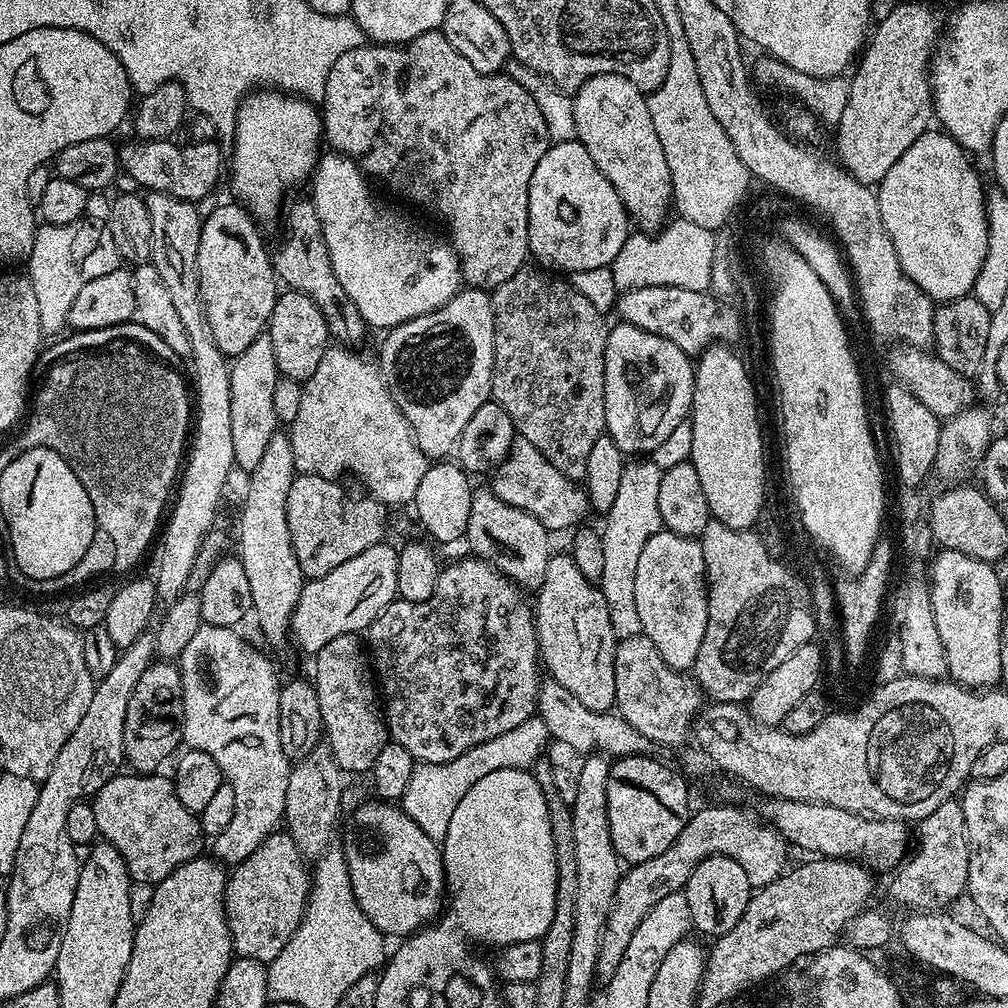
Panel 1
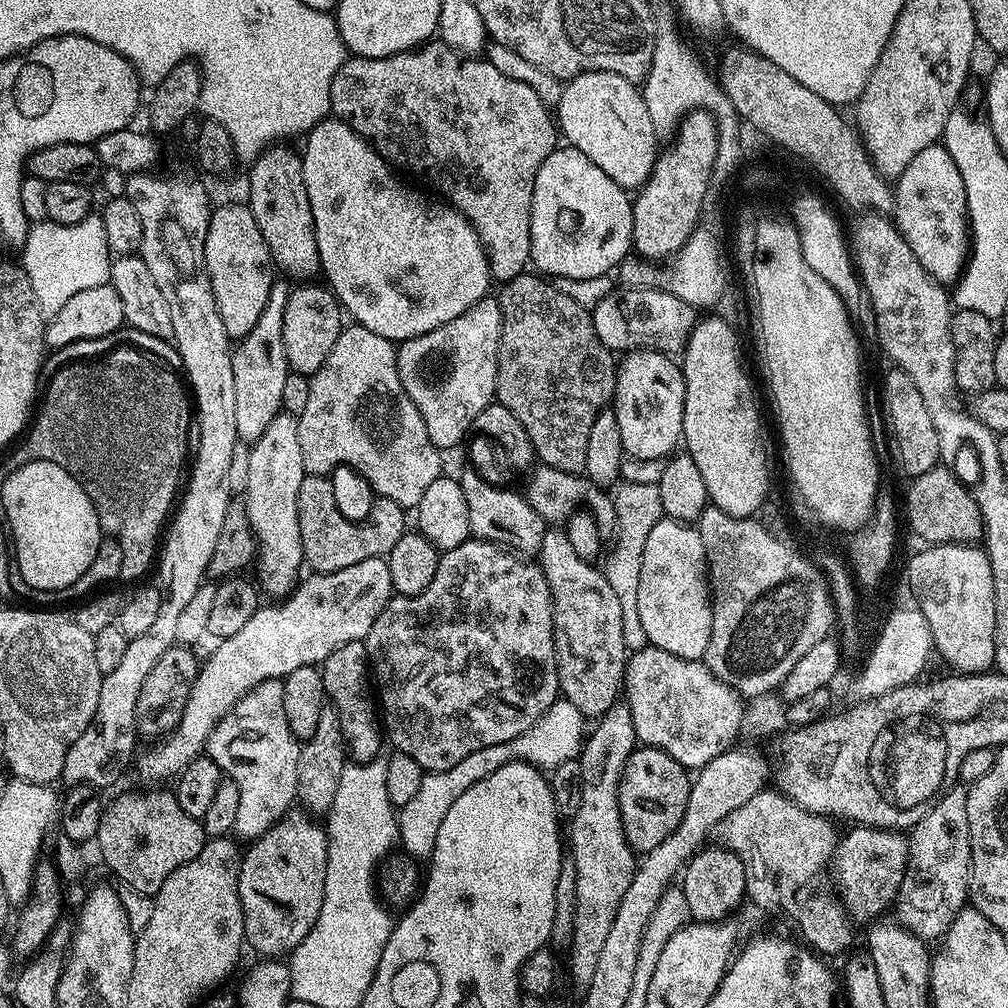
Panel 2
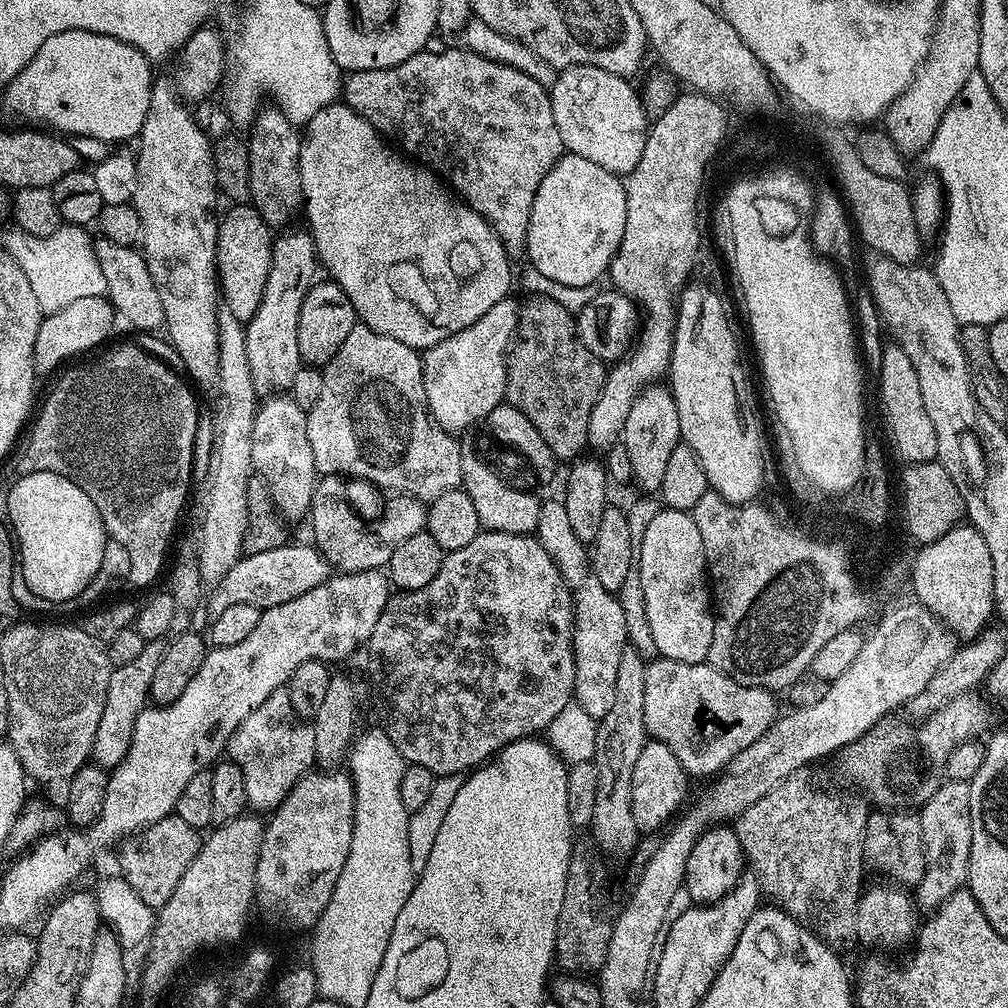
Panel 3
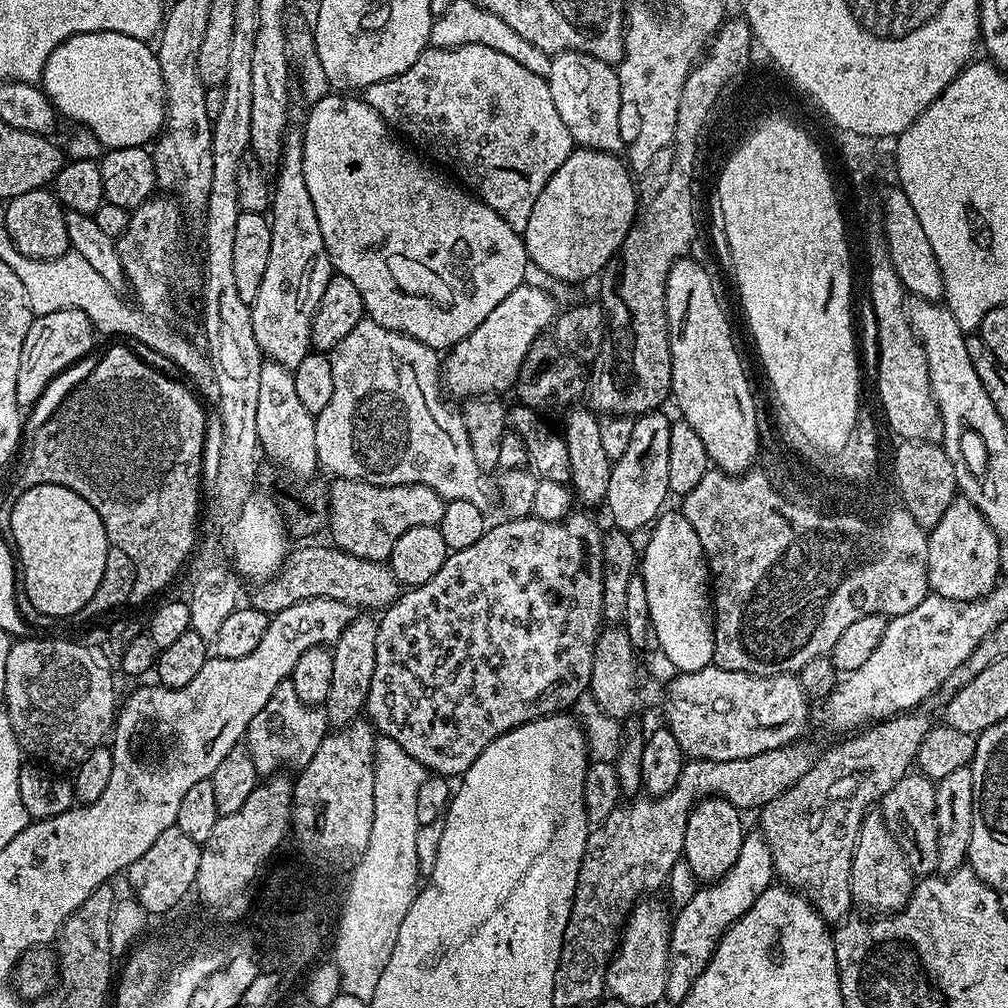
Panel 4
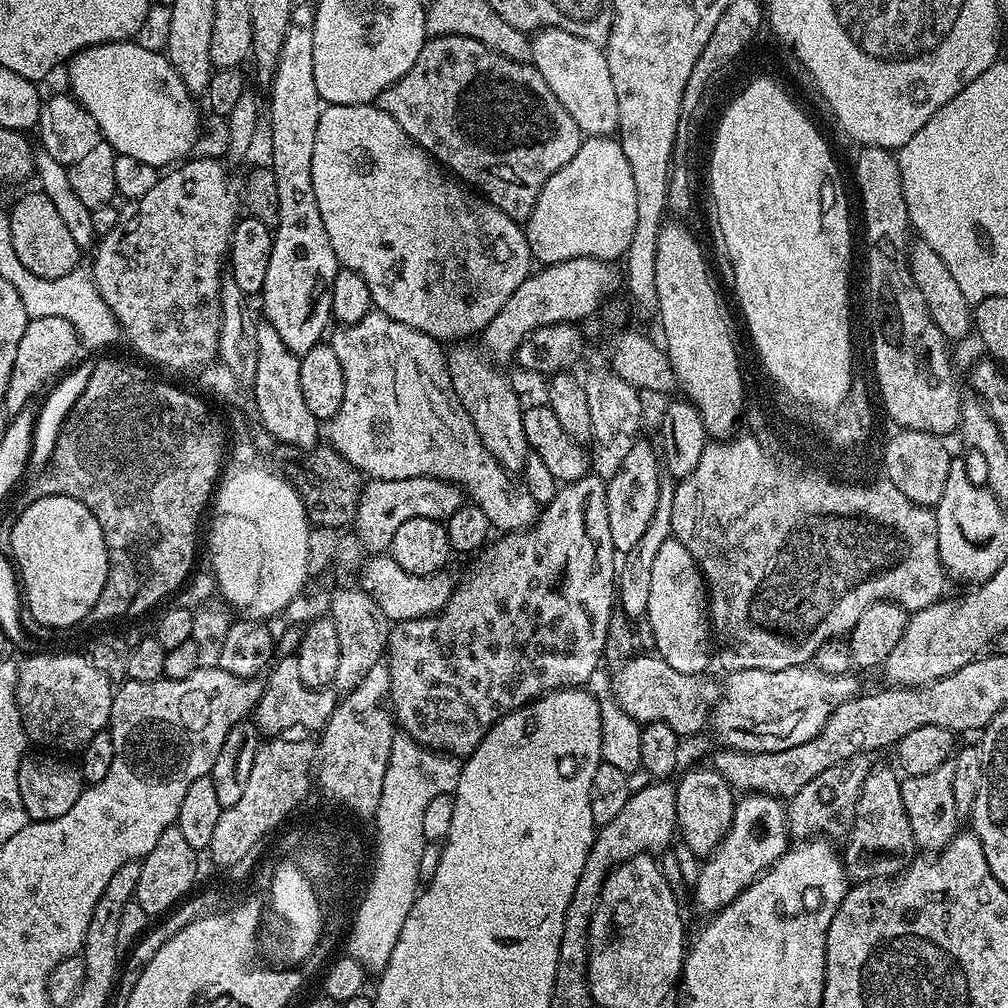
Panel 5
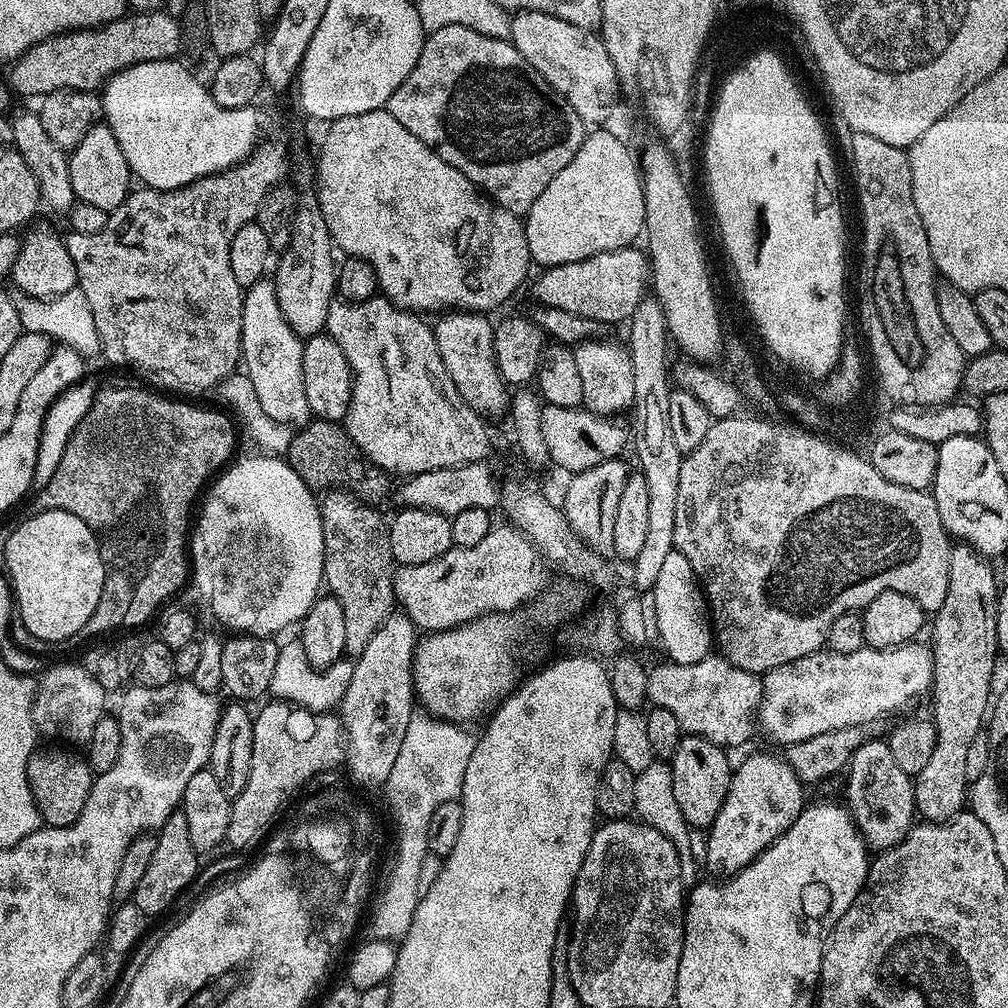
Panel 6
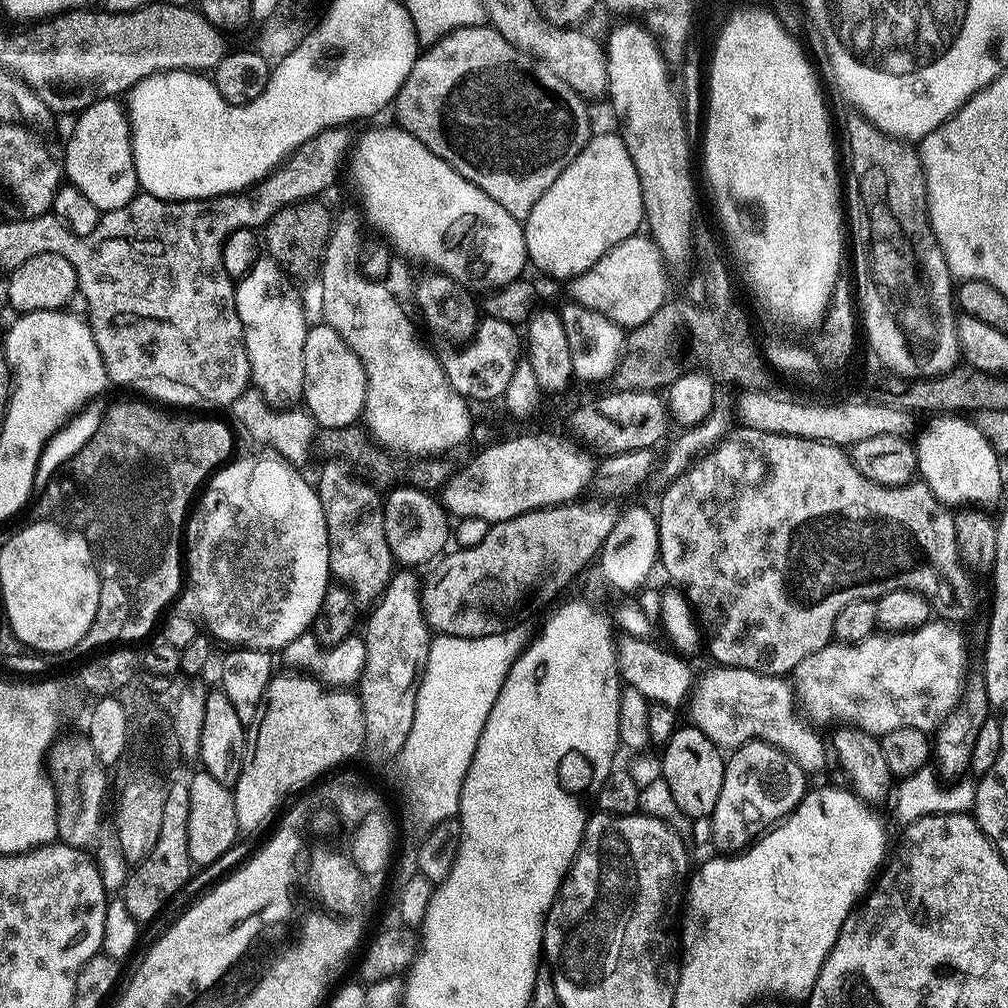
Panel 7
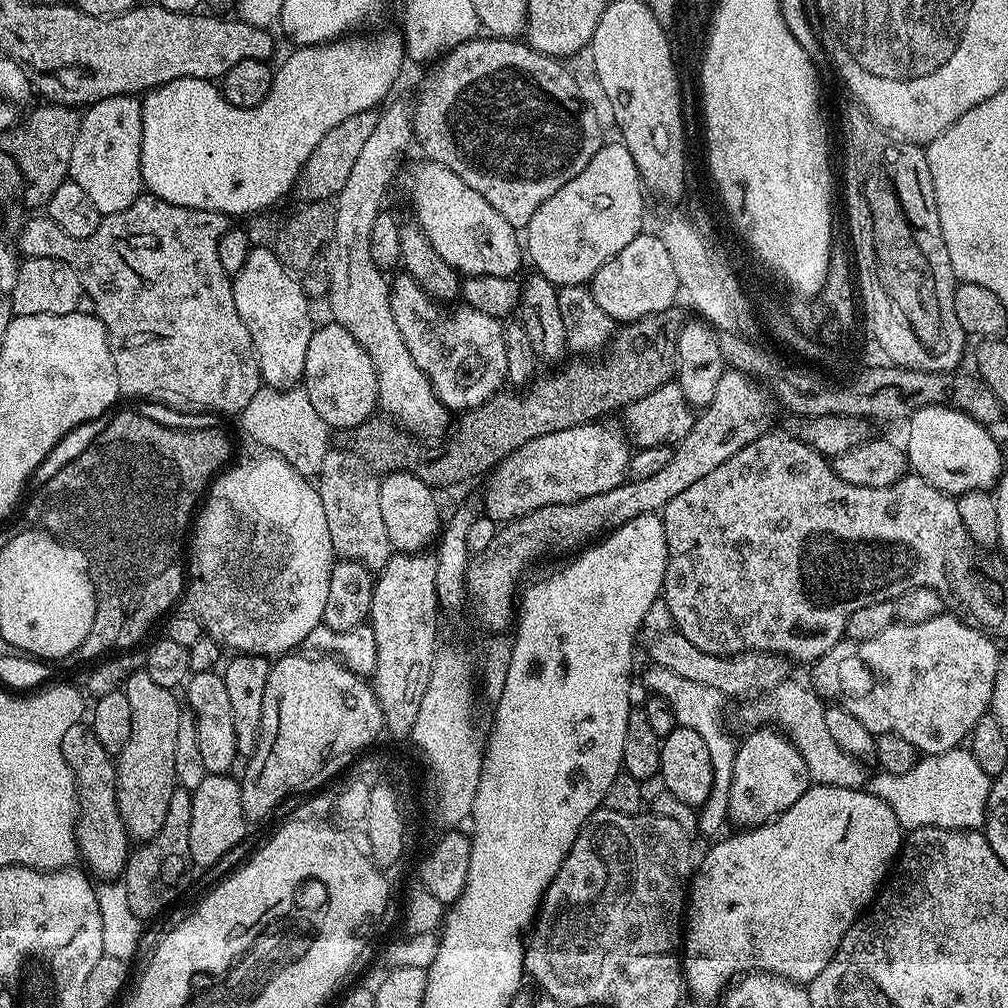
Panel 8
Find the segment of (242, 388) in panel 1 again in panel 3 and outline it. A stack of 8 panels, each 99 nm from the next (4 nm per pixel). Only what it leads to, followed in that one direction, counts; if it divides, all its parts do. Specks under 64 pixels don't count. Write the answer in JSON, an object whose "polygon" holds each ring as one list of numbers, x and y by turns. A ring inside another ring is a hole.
{"polygon":[[292,230,281,231,277,235,281,236,271,241,266,282,259,289,256,313,244,329,246,358,250,358,250,375,260,398,287,393,302,367,298,354,298,314,302,314,302,302,306,302,306,294,318,280,318,257,311,231,288,231]]}

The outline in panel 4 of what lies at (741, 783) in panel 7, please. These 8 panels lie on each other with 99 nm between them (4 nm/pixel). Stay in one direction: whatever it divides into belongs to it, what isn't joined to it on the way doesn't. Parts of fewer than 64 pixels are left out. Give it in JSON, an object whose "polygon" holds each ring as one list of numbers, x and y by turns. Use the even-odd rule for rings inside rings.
{"polygon":[[745,835,742,842,742,850,738,854,738,859,734,861,734,866,722,874,722,878,705,883,697,887,694,898,686,902,671,917,670,931,668,934,668,977,666,978,665,997,670,1001,679,1002,690,994,690,986,706,970,710,958,714,954,716,944,724,937,726,930,762,894,767,888,773,887,776,867,770,854,770,846,764,840,763,835]]}

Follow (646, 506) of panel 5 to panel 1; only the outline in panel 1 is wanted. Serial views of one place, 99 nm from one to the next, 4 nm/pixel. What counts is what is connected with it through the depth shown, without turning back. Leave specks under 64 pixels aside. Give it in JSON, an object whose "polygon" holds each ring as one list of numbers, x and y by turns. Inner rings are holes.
{"polygon":[[633,324,611,325,604,359,604,427,625,454,650,454,674,430,685,423,692,410,693,361,674,342,650,334]]}

